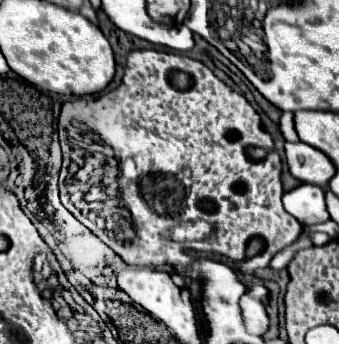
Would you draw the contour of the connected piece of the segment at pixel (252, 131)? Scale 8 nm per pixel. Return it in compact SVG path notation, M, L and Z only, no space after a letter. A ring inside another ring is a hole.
M135 50L135 52L131 52L129 58L127 58L127 68L125 68L123 82L121 82L119 88L115 88L115 90L111 90L109 94L103 94L103 96L99 96L99 98L95 98L95 100L73 100L73 102L65 102L65 104L63 104L63 108L61 108L61 122L71 122L71 120L83 122L83 124L87 124L93 132L97 132L97 134L103 138L103 142L107 142L107 144L113 148L113 152L115 152L117 158L133 158L135 164L137 164L137 178L135 178L135 180L119 178L119 182L123 182L123 184L119 184L123 206L131 212L131 220L135 222L135 240L131 240L129 244L115 244L113 250L115 250L127 264L133 264L133 266L165 266L165 264L167 264L167 266L177 266L177 264L179 264L179 266L189 266L189 264L197 258L195 254L205 252L205 254L225 256L225 258L229 258L229 260L235 262L235 266L239 268L241 274L253 276L255 270L269 266L271 258L273 258L279 250L283 250L285 246L293 244L293 242L299 238L301 230L303 230L303 226L299 224L299 220L293 218L291 214L287 214L287 212L283 210L283 204L281 204L281 194L283 194L283 186L281 186L281 158L279 158L279 154L275 154L275 150L273 150L273 140L271 140L271 136L263 130L259 114L257 114L255 108L245 100L245 96L241 96L239 92L231 90L231 88L229 88L225 82L221 82L203 62L193 60L193 58L189 58L187 54L163 52L163 50ZM195 218L207 220L207 222L211 222L213 226L217 226L215 232L213 232L207 240L203 240L203 242L173 242L173 240L165 240L165 238L163 238L163 232L165 232L165 230L169 230L169 228L173 228L173 226L177 226L177 224L195 220ZM255 236L263 238L265 248L263 248L263 252L259 252L257 256L247 258L247 256L245 256L247 244L249 244L249 240L255 238Z

